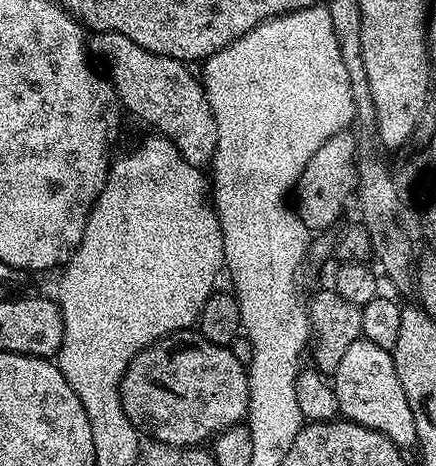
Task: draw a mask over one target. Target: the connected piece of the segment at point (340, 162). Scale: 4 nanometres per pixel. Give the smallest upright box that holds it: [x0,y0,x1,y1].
[296,131,358,234]

